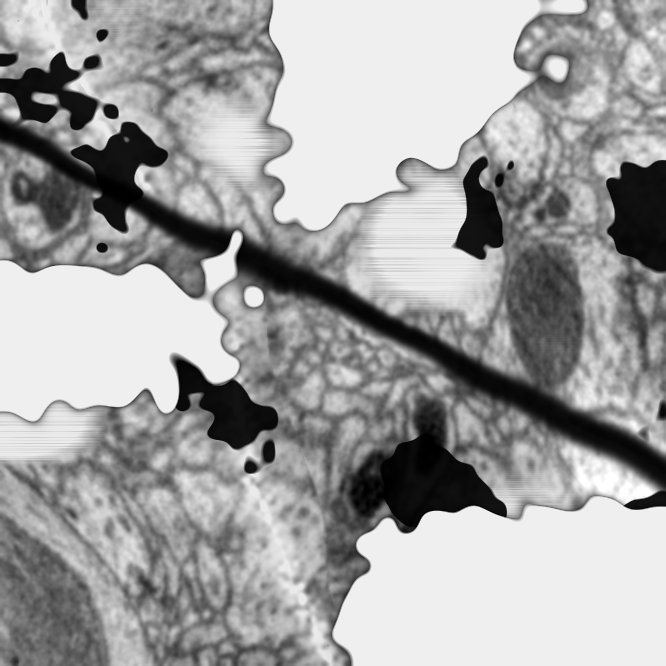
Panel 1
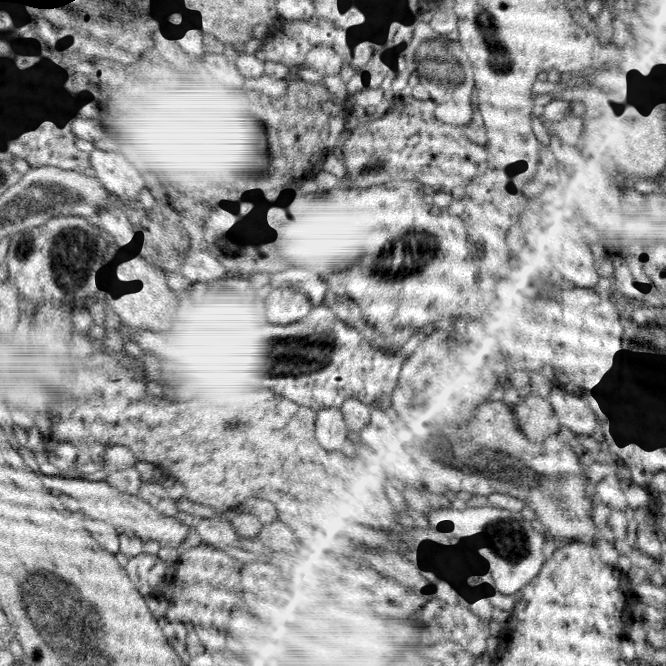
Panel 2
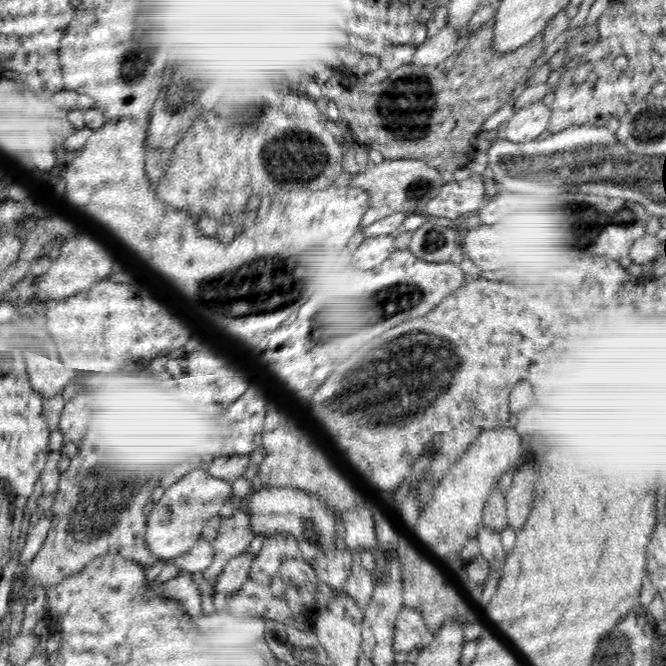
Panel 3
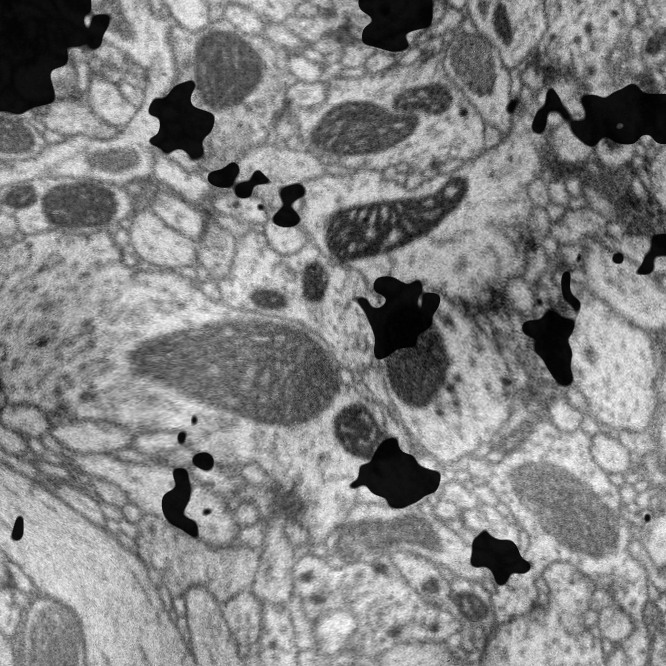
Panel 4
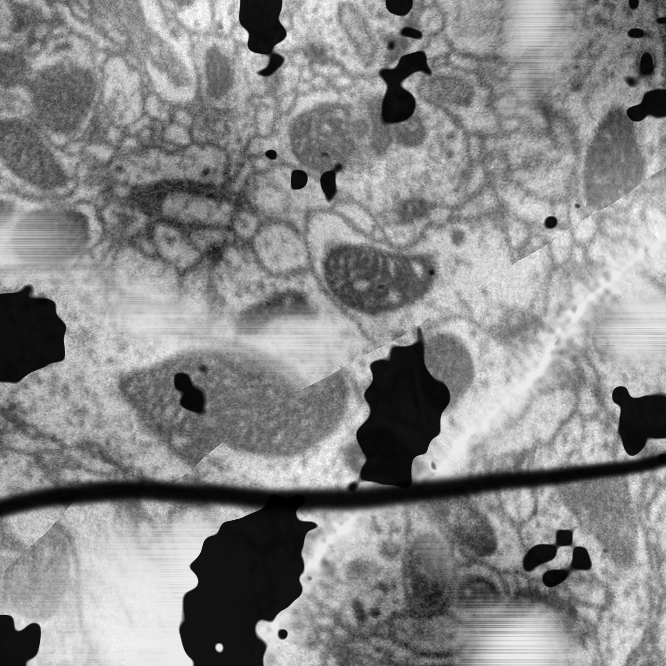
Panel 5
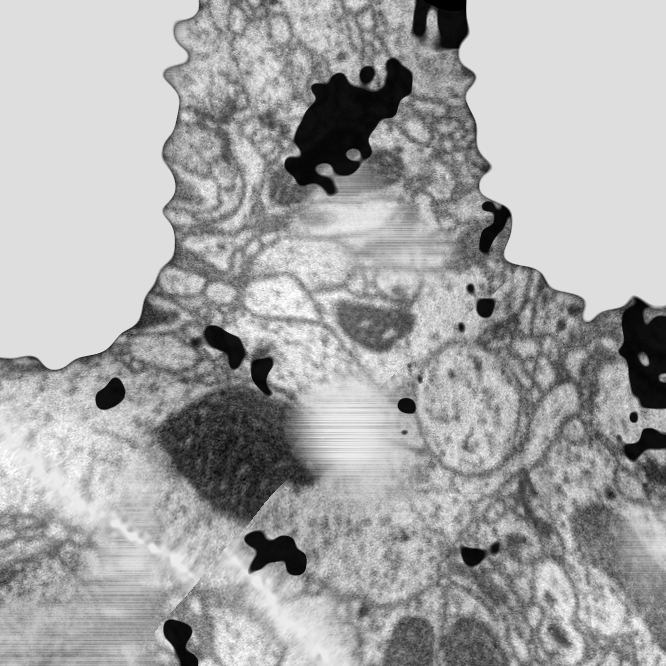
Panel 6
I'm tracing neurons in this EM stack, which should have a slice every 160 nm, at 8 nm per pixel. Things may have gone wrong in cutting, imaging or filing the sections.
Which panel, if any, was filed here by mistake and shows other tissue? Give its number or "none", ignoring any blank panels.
none

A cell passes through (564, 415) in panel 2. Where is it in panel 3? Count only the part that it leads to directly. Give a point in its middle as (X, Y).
(76, 414)

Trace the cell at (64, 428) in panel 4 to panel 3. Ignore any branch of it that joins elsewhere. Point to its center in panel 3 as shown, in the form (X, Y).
(452, 444)

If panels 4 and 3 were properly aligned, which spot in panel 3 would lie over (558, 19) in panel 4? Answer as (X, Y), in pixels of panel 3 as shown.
(59, 75)

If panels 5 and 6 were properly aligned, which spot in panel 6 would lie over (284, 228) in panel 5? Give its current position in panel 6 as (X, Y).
(272, 287)

